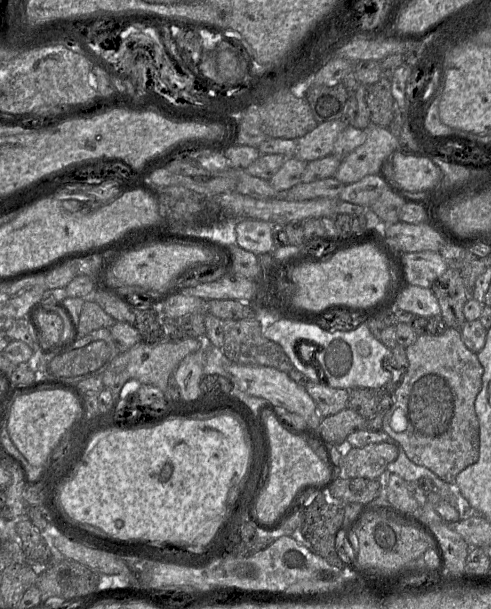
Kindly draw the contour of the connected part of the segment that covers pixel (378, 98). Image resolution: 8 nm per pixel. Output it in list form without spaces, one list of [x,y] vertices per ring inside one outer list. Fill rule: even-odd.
[[[382,76],[378,82],[367,86],[370,124],[388,127],[394,117],[394,98],[390,79]]]

